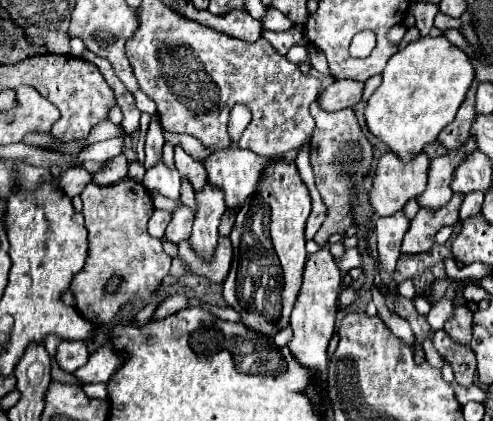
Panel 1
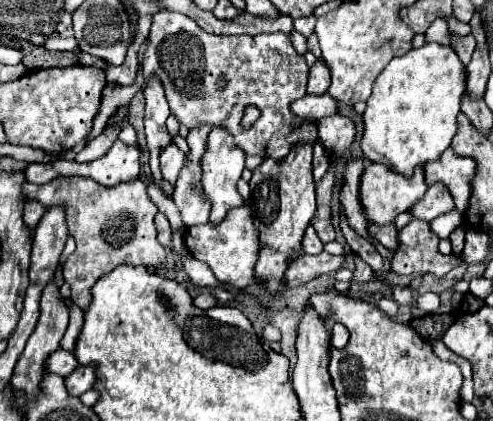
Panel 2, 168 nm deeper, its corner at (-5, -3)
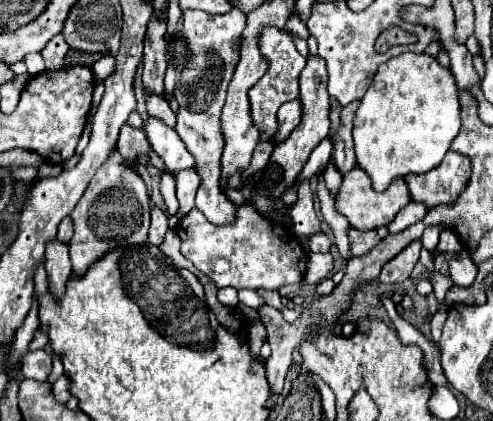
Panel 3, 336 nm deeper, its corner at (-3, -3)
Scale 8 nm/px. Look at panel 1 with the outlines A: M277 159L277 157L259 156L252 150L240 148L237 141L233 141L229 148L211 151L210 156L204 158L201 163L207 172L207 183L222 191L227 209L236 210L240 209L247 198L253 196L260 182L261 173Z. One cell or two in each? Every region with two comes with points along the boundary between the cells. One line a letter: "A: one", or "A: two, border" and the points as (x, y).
A: one

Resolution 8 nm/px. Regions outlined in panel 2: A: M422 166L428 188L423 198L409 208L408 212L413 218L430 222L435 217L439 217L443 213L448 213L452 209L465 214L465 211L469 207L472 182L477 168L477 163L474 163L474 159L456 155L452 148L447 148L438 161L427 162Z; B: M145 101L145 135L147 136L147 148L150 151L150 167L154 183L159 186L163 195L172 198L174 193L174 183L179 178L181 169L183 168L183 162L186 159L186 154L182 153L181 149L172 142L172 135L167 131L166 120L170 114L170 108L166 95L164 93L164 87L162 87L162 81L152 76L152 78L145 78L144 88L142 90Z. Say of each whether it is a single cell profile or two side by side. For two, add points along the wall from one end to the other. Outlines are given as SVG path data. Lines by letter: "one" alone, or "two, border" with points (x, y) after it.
A: two, border (428, 186), (434, 182), (439, 182), (449, 193), (454, 208)
B: two, border (171, 142), (159, 152), (158, 161), (161, 177), (173, 184)

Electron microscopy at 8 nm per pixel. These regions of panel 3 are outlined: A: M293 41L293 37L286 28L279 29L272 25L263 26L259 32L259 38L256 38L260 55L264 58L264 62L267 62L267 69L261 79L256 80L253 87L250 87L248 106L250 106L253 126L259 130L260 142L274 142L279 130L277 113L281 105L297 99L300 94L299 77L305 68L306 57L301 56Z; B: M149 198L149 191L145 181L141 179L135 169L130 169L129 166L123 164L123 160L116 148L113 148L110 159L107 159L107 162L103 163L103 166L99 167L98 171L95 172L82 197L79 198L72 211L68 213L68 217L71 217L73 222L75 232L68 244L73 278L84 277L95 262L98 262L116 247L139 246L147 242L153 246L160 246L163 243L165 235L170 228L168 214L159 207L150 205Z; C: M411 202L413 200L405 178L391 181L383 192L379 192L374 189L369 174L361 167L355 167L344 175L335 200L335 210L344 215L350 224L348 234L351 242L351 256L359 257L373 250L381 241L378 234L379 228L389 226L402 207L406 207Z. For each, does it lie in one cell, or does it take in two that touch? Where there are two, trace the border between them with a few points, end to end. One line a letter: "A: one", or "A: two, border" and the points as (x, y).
A: one
B: two, border (153, 205), (149, 209), (148, 241)
C: two, border (350, 227), (355, 226), (363, 230), (374, 228), (377, 230)

